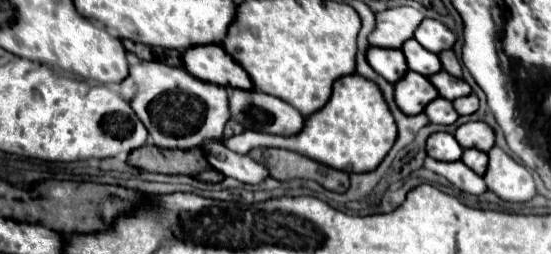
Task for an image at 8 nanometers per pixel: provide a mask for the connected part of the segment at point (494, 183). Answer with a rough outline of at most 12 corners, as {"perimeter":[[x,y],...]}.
{"perimeter":[[499,147],[487,155],[489,191],[513,203],[535,195],[535,181]]}

